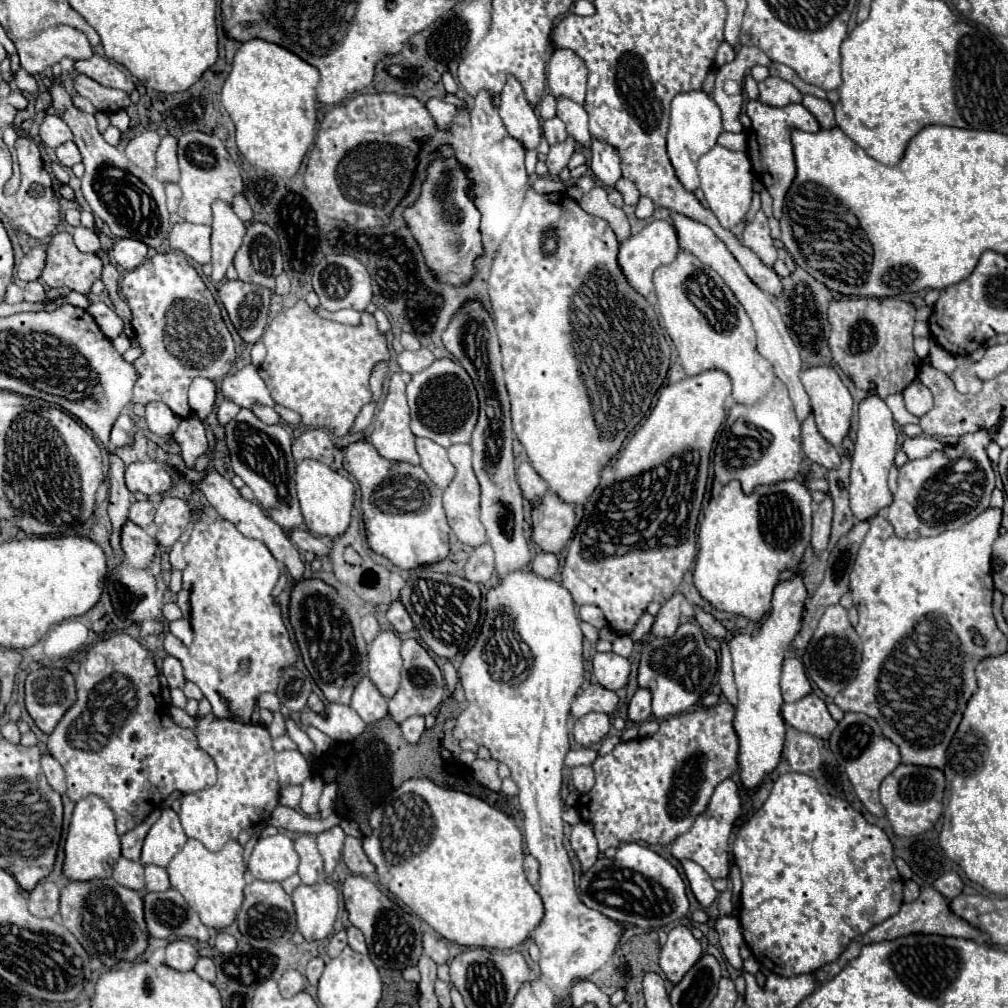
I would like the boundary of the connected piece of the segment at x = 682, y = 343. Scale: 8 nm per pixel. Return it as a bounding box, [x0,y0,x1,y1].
[653,251,773,405]

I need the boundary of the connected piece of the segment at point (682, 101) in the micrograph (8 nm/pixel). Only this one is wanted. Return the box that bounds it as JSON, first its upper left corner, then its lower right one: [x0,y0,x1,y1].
[667,91,721,191]

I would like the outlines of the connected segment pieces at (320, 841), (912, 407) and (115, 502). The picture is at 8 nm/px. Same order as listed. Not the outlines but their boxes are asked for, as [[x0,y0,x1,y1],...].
[[317,827,345,877],[903,383,933,417],[109,455,133,557]]

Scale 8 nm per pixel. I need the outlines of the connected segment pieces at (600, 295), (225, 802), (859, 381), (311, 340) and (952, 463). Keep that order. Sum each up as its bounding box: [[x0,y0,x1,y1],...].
[[489,187,671,505],[181,713,279,851],[829,297,921,399],[259,301,387,437],[887,429,995,539]]

